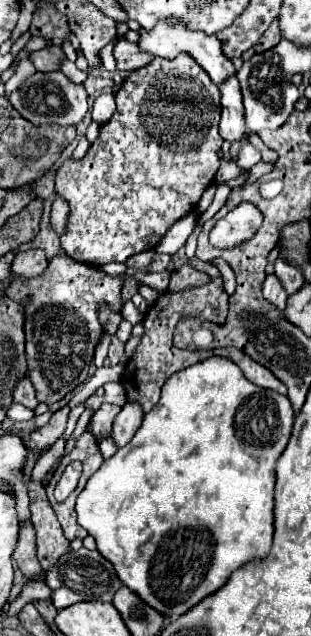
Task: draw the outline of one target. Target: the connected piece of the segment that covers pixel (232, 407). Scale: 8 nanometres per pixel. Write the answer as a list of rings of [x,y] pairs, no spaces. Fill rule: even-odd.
[[[207,358],[193,364],[165,382],[161,400],[145,414],[133,440],[105,460],[87,480],[75,502],[77,522],[95,538],[97,550],[113,564],[129,590],[165,618],[177,618],[225,586],[235,570],[269,554],[275,462],[289,442],[291,428],[293,408],[289,398],[253,386],[235,362]],[[249,412],[249,422],[283,422],[283,436],[269,446],[255,446],[239,438],[235,422],[245,422]]]

